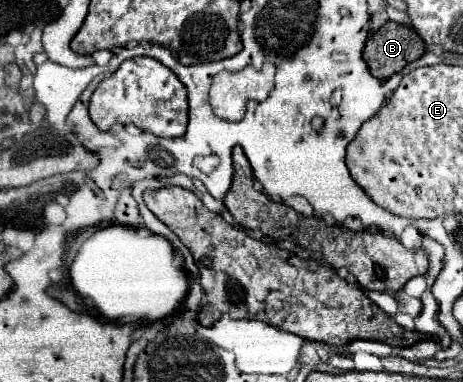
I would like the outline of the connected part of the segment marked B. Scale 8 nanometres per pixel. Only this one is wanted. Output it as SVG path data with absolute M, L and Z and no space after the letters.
M388 21L368 37L364 59L368 61L372 75L388 79L394 73L400 73L408 63L420 59L424 51L426 43L412 27Z

